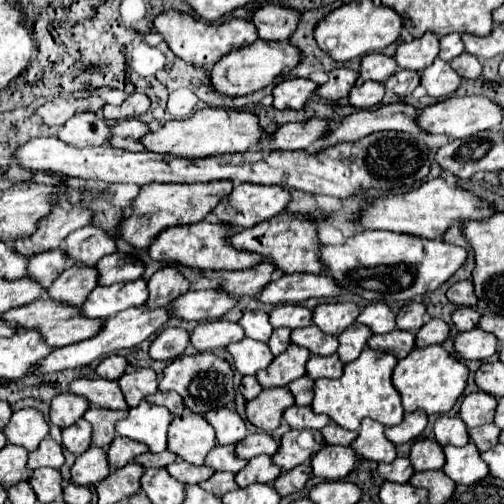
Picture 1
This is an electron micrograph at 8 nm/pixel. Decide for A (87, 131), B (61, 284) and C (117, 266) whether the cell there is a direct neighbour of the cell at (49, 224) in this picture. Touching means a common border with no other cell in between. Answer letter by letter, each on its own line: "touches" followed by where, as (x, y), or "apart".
A: apart
B: apart
C: apart

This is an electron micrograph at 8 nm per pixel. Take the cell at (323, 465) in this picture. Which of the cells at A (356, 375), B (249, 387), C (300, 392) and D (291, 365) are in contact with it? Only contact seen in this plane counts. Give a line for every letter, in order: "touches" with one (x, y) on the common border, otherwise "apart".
A: apart
B: apart
C: apart
D: apart

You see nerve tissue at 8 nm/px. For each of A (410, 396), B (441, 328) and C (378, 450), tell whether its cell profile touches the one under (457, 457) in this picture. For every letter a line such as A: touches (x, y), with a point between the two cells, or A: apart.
A: apart
B: apart
C: apart

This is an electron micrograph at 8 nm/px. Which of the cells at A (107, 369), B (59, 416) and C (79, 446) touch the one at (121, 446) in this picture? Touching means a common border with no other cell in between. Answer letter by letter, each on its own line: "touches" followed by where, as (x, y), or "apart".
A: apart
B: apart
C: apart

